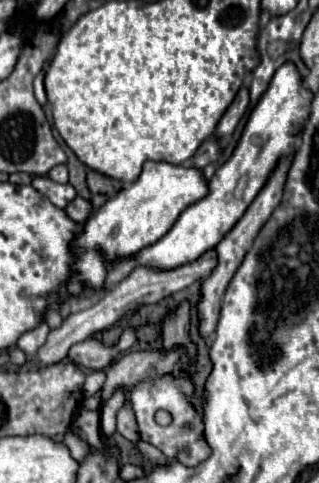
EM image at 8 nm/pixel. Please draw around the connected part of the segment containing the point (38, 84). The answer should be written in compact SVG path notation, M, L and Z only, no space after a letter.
M50 60L46 62L44 70L42 70L42 72L40 72L40 74L38 74L33 81L34 94L41 106L44 106L47 102L47 96L44 87L44 77L46 73L46 68L48 68L48 64L50 64Z

